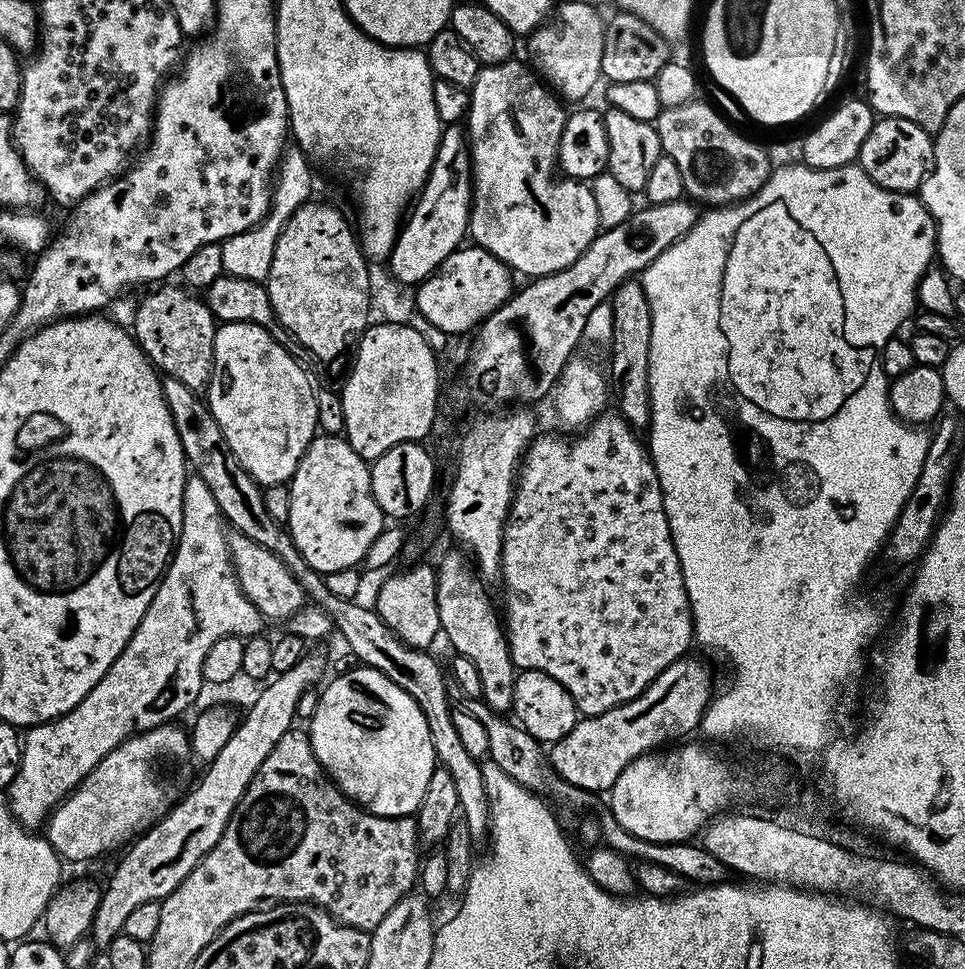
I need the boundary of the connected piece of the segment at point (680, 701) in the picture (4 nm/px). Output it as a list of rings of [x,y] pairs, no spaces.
[[[686,655],[666,666],[666,670],[662,670],[638,698],[630,698],[630,702],[606,710],[606,714],[577,719],[574,730],[551,745],[550,763],[556,773],[587,792],[607,793],[630,762],[673,742],[683,741],[695,728],[697,731],[704,719],[704,711],[712,702],[714,687],[711,674],[694,656]]]

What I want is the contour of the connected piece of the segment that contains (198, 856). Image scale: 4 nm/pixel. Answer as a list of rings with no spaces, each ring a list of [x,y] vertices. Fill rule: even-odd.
[[[309,651],[291,670],[273,675],[263,685],[256,701],[248,713],[237,723],[234,734],[218,750],[212,760],[207,761],[204,777],[196,784],[192,793],[172,805],[165,816],[161,816],[143,834],[137,835],[127,845],[128,853],[116,864],[108,885],[103,885],[98,910],[92,916],[90,939],[97,949],[107,949],[108,943],[124,931],[126,917],[142,902],[165,900],[173,890],[214,850],[226,822],[234,814],[246,786],[258,774],[258,766],[269,756],[270,750],[278,746],[282,734],[293,731],[292,720],[297,719],[298,698],[313,691],[325,679],[324,660],[318,653]]]

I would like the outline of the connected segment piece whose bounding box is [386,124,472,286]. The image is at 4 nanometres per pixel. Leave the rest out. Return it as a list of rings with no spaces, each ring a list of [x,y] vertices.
[[[449,124],[440,133],[440,145],[436,151],[434,162],[430,166],[430,174],[424,187],[420,189],[403,221],[400,233],[392,252],[387,258],[386,267],[393,278],[407,286],[419,286],[450,254],[465,243],[469,235],[468,223],[472,221],[472,149],[465,129],[460,124]]]

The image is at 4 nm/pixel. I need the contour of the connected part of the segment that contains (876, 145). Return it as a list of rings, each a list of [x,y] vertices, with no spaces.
[[[880,116],[866,134],[862,150],[858,157],[860,169],[878,186],[895,192],[919,193],[921,184],[932,170],[934,155],[933,133],[922,130],[918,122],[909,122],[907,118]]]

